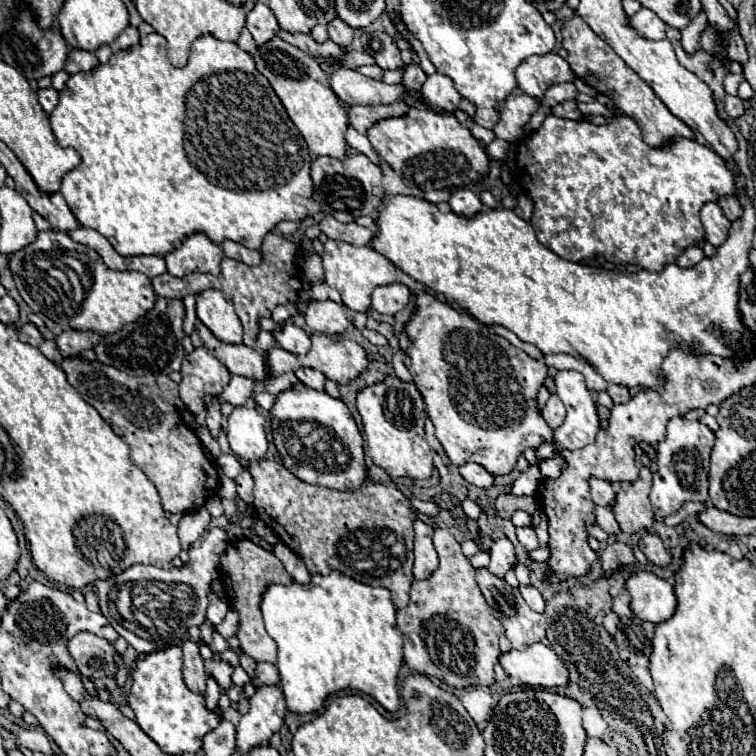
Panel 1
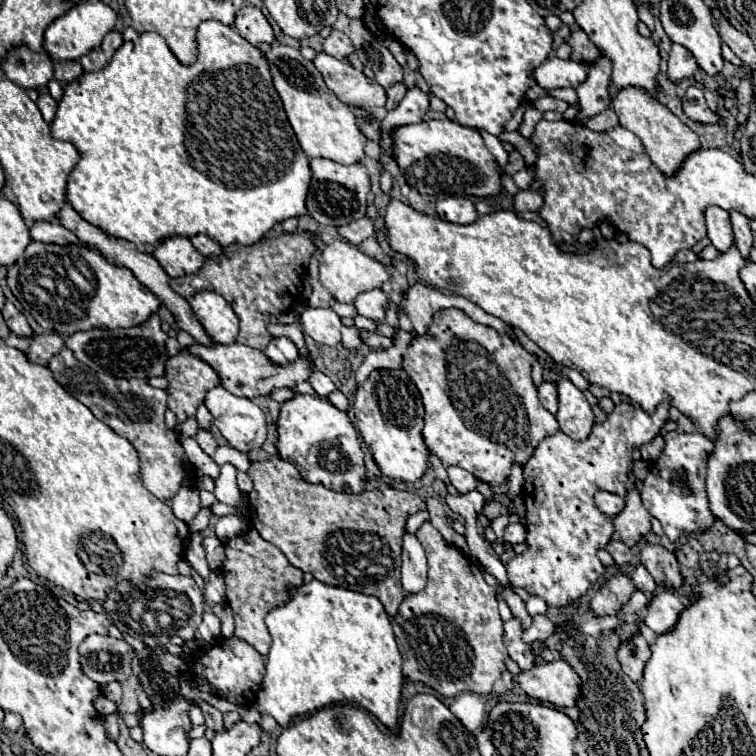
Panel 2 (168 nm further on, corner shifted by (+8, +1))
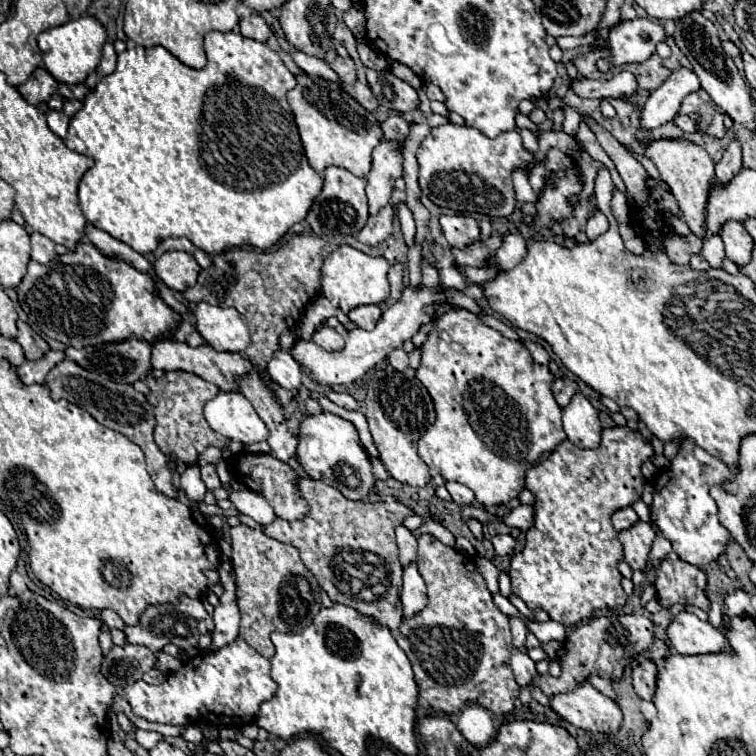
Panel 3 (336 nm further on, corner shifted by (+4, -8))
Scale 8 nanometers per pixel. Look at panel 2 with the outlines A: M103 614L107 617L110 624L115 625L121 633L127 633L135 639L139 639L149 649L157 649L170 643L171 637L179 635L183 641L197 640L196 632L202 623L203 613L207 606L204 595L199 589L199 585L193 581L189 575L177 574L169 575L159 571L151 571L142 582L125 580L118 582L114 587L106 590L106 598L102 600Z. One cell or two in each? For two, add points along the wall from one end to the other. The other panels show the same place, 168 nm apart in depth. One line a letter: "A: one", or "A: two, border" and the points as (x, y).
A: one

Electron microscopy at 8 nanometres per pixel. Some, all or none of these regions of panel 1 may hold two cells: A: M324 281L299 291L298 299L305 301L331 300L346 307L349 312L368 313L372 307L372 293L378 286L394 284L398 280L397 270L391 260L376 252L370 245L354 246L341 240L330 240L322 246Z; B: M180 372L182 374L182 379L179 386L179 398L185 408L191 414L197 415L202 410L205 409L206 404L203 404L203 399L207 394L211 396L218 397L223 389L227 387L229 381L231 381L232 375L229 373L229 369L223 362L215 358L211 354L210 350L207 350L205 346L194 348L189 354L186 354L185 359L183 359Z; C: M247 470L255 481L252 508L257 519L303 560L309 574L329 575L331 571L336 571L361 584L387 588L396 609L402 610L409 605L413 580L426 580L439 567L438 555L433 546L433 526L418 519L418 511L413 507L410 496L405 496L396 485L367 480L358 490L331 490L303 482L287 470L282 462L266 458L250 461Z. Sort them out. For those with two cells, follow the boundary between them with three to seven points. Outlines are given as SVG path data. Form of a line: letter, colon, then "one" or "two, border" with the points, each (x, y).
A: two, border (324, 280), (339, 294), (344, 305)
B: one
C: two, border (417, 518), (413, 523), (413, 562), (411, 572), (414, 578)

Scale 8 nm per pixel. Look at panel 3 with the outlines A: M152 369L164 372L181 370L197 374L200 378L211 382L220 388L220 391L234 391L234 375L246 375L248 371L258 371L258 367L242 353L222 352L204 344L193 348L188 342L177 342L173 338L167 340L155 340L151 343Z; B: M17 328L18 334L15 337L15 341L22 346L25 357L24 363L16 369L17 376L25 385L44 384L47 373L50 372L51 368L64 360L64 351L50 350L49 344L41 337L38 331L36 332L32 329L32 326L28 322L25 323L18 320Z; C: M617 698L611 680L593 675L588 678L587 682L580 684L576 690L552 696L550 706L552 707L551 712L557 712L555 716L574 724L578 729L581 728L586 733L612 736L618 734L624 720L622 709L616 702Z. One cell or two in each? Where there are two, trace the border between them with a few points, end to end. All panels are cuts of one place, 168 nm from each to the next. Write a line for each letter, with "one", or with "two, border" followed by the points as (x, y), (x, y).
A: one
B: two, border (50, 351), (38, 359), (25, 360)
C: two, border (588, 680), (594, 687), (616, 700)

